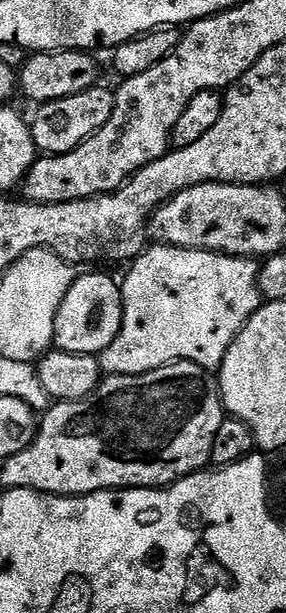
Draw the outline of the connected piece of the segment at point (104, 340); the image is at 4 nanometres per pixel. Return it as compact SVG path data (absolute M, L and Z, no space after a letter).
M101 270L86 271L89 272L86 276L85 273L78 275L59 306L53 327L53 342L62 352L97 356L105 352L119 334L123 318L120 283L97 271Z

